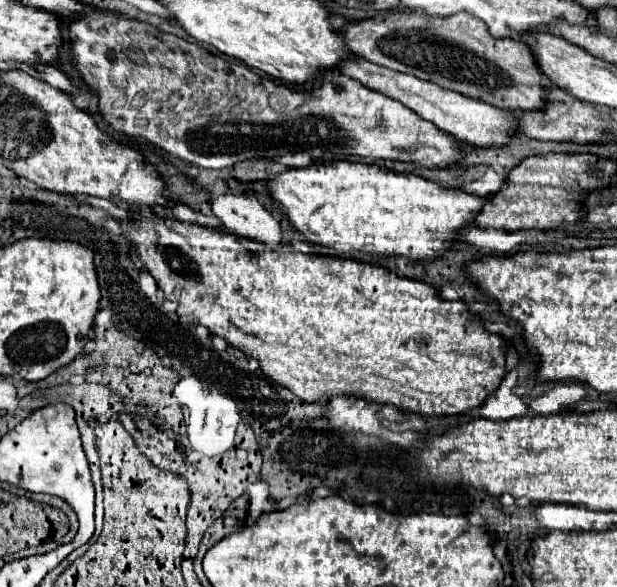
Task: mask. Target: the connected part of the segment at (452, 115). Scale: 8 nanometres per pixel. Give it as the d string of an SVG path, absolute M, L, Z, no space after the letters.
M351 59L349 63L345 63L345 67L341 67L341 75L347 75L363 83L369 89L375 89L391 99L401 101L403 105L413 109L423 119L437 125L441 131L447 131L473 145L481 145L481 147L491 147L491 145L501 145L501 143L505 145L515 135L515 121L509 111L497 109L477 99L469 99L465 95L457 95L455 91L445 91L443 87L437 87L437 83L429 83L407 73L389 71L387 67L377 67L375 63L369 63L365 59L359 59L357 63L353 63Z

